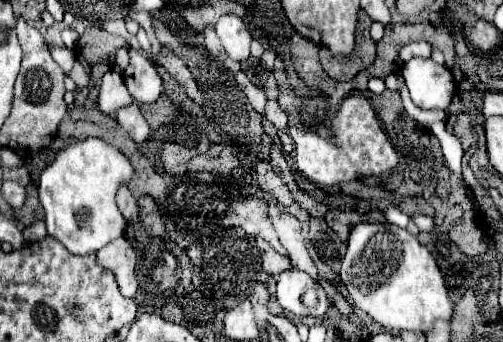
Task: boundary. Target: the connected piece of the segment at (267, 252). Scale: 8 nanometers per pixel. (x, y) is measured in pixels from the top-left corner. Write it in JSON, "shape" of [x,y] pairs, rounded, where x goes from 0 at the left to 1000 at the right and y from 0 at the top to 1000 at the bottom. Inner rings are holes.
{"shape":[[[509,699],[509,725],[517,731],[517,760],[521,760],[521,795],[529,795],[537,813],[545,813],[553,795],[573,789],[581,781],[579,763],[569,749],[545,737],[545,725],[523,702]]]}

